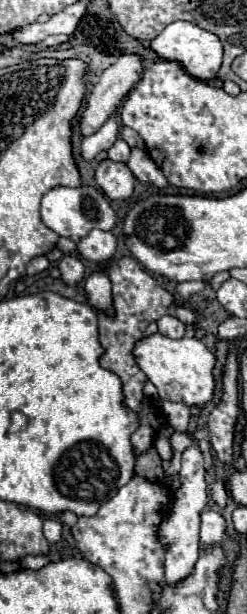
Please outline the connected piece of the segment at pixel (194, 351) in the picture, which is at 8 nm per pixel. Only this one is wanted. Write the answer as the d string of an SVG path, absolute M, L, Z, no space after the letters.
M149 334L135 342L133 356L137 360L137 366L147 374L147 380L155 384L159 400L173 400L173 402L185 402L189 406L203 406L213 398L213 366L215 356L205 348L205 344L197 338L169 338L163 334Z

